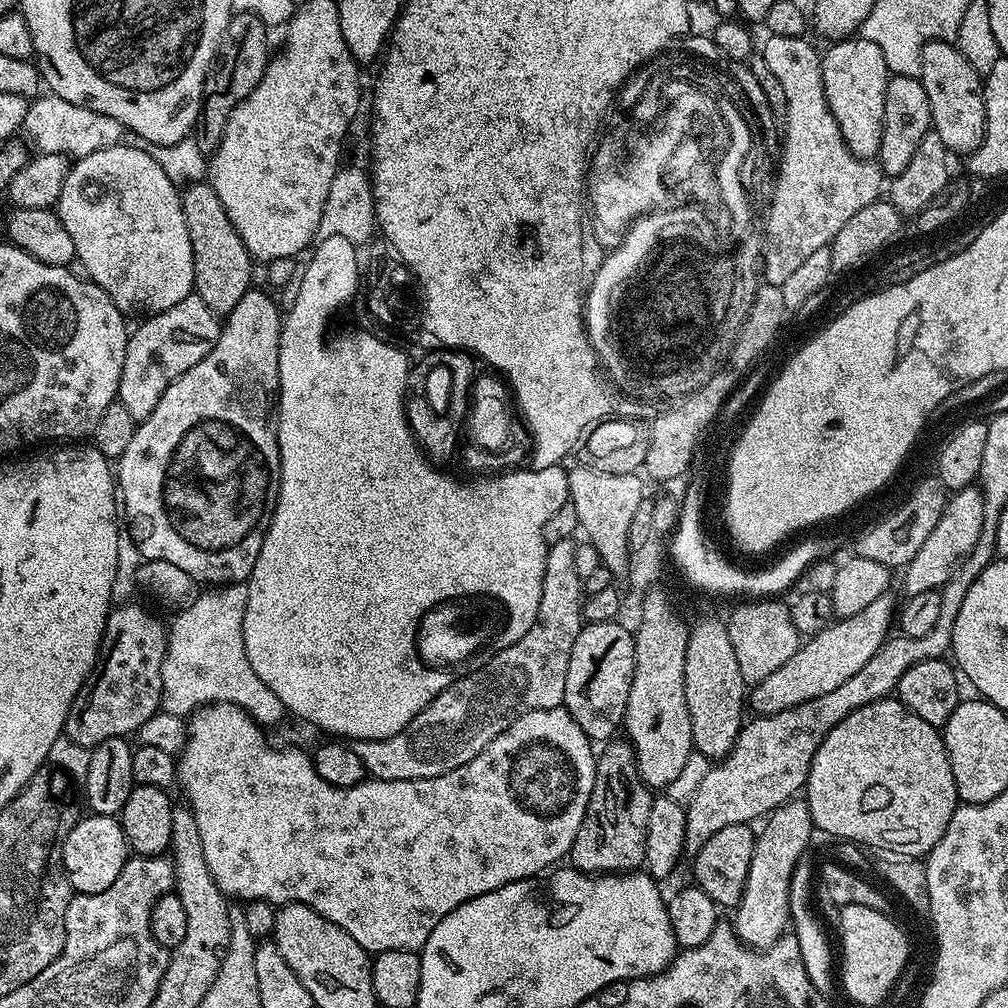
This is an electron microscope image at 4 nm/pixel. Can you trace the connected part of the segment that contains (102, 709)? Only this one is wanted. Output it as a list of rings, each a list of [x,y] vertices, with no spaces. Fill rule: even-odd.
[[[129,602],[116,607],[108,613],[104,627],[104,640],[100,644],[100,654],[86,682],[78,690],[70,710],[66,714],[63,735],[70,742],[77,743],[86,749],[94,749],[106,738],[128,738],[139,733],[140,728],[154,713],[161,711],[162,666],[168,649],[169,629],[152,612],[139,608],[136,602]]]

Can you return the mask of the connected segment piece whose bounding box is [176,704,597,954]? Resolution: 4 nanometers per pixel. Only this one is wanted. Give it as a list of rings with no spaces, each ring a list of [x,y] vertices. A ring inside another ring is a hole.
[[[206,704],[187,717],[184,749],[178,753],[176,761],[176,784],[188,799],[185,801],[187,807],[192,809],[194,822],[198,822],[198,835],[202,838],[206,866],[210,868],[210,874],[214,874],[214,882],[218,882],[225,896],[237,896],[240,902],[264,900],[273,906],[310,906],[322,914],[322,918],[334,922],[334,926],[342,926],[342,930],[346,930],[346,934],[350,934],[350,938],[354,938],[354,942],[358,942],[358,946],[365,948],[369,954],[386,950],[416,952],[424,947],[434,926],[438,926],[438,922],[442,922],[450,910],[462,906],[470,898],[490,894],[490,890],[498,890],[510,882],[531,880],[537,874],[559,865],[563,861],[560,859],[563,856],[565,859],[571,853],[578,826],[582,826],[582,818],[594,790],[597,753],[592,752],[593,741],[588,739],[582,726],[574,722],[568,709],[563,706],[523,712],[509,728],[498,734],[498,738],[494,738],[494,742],[490,742],[490,746],[486,746],[486,750],[482,750],[482,754],[478,754],[466,766],[458,766],[458,770],[421,780],[365,778],[358,786],[349,788],[330,786],[330,782],[318,778],[318,770],[314,770],[312,757],[307,751],[304,753],[300,748],[275,748],[264,732],[267,731],[246,710],[233,704]]]

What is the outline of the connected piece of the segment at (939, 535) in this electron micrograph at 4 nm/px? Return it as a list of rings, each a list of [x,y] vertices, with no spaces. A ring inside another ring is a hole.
[[[969,486],[953,491],[942,510],[942,518],[938,518],[938,526],[934,526],[934,530],[930,530],[930,538],[926,538],[926,542],[922,542],[922,550],[918,550],[918,554],[914,554],[914,558],[909,564],[903,565],[905,593],[908,596],[914,596],[943,589],[944,584],[952,579],[953,574],[960,569],[964,559],[972,553],[983,532],[981,489]]]

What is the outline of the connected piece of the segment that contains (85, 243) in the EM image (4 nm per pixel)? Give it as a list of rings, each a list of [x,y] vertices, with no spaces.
[[[123,142],[79,157],[69,167],[58,205],[60,221],[66,230],[70,230],[76,260],[83,266],[84,276],[97,284],[120,312],[165,312],[170,306],[178,306],[182,298],[193,295],[196,287],[194,254],[190,234],[186,234],[186,218],[182,214],[180,198],[177,185],[150,154]]]

